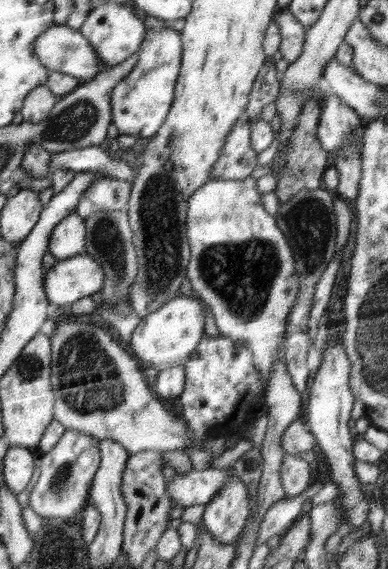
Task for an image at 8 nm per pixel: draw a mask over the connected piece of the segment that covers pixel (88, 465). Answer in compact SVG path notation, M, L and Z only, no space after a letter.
M68 429L60 437L60 441L48 453L38 458L37 464L40 467L40 477L38 477L38 482L34 485L34 489L32 489L32 493L28 497L27 507L32 507L34 513L41 517L70 519L72 515L82 512L88 500L96 469L100 465L99 439L74 429Z

